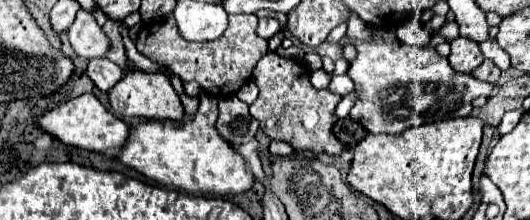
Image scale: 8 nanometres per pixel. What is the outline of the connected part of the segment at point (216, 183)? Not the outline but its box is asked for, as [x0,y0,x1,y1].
[118,92,256,196]

